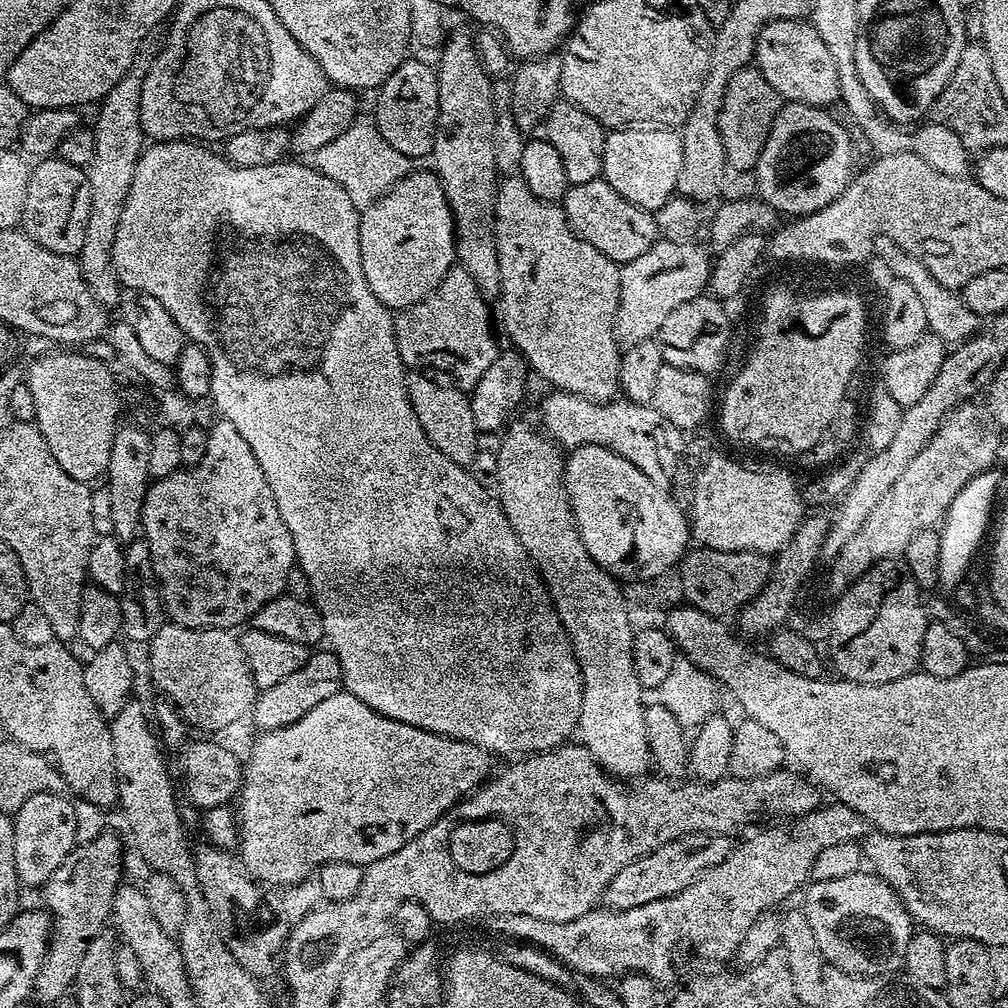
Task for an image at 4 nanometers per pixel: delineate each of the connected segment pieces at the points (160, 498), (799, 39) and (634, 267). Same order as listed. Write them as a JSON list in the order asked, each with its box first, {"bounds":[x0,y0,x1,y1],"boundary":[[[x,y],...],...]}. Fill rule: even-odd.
[{"bounds":[140,418,296,618],"boundary":[[[223,418],[217,419],[216,425],[211,425],[211,427],[208,428],[208,445],[206,446],[206,454],[204,457],[200,459],[199,464],[195,465],[194,471],[196,472],[193,474],[193,476],[188,476],[184,480],[184,484],[172,484],[176,482],[156,482],[149,487],[149,490],[147,494],[144,495],[144,509],[142,510],[142,518],[140,519],[140,523],[142,525],[142,540],[145,540],[146,543],[148,543],[148,556],[150,559],[152,559],[152,568],[154,571],[156,571],[155,579],[158,581],[158,587],[160,590],[160,595],[162,597],[162,604],[163,607],[166,609],[167,615],[168,612],[170,615],[169,617],[172,618],[180,618],[183,616],[180,616],[185,612],[188,616],[204,616],[207,614],[207,612],[212,612],[215,610],[215,608],[220,608],[224,604],[224,592],[226,595],[228,595],[228,604],[232,608],[237,608],[238,611],[242,612],[245,610],[246,606],[250,603],[252,604],[264,604],[267,605],[269,602],[277,599],[281,595],[280,592],[283,590],[284,587],[288,584],[288,575],[291,574],[292,568],[294,572],[294,565],[296,564],[296,551],[294,550],[294,542],[292,541],[291,534],[288,533],[286,530],[286,526],[282,522],[282,514],[278,514],[278,502],[274,498],[274,494],[270,490],[270,486],[266,482],[266,478],[262,474],[262,466],[258,466],[258,458],[254,458],[254,450],[250,450],[250,445],[247,444],[246,438],[242,438],[242,434],[238,434],[238,430],[234,430],[234,426],[232,423],[230,423],[228,420],[225,420]]]},{"bounds":[755,20,840,109],"boundary":[[[771,20],[760,29],[756,38],[755,67],[770,82],[770,86],[785,101],[793,104],[808,104],[812,108],[827,109],[828,104],[840,100],[838,66],[834,54],[822,42],[811,22],[799,20]]]},{"bounds":[620,238,713,317],"boundary":[[[663,238],[657,241],[657,244],[649,243],[644,253],[634,258],[634,262],[621,267],[620,299],[624,302],[634,302],[638,314],[658,314],[664,317],[678,306],[682,306],[682,302],[690,302],[707,289],[708,273],[712,270],[713,261],[710,259],[709,249],[704,244],[702,246],[696,244],[697,242],[668,241]],[[664,296],[672,301],[660,304]]]}]

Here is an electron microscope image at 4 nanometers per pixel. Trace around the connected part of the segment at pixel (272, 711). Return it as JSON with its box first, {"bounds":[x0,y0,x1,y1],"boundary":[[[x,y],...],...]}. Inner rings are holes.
{"bounds":[250,650,344,732],"boundary":[[[331,650],[313,651],[308,657],[308,661],[298,670],[294,670],[294,674],[286,674],[286,678],[282,678],[282,682],[274,682],[274,686],[263,689],[257,695],[256,704],[250,713],[250,720],[257,724],[260,732],[290,726],[294,722],[298,722],[298,718],[310,714],[310,710],[314,710],[314,706],[318,706],[318,702],[326,702],[326,698],[341,691],[343,682],[344,675],[336,653]]]}

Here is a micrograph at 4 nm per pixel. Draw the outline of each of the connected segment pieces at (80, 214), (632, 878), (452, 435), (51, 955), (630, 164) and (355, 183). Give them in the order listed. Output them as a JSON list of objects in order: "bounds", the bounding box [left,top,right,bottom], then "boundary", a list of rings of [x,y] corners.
[{"bounds":[20,158,90,258],"boundary":[[[59,158],[41,159],[30,174],[30,186],[26,186],[26,206],[20,219],[24,235],[54,254],[76,258],[79,257],[82,242],[86,238],[86,222],[89,218],[90,182],[87,171]]]},{"bounds":[603,832,734,910],"boundary":[[[693,832],[690,836],[680,836],[677,840],[659,844],[646,855],[622,866],[622,870],[618,870],[618,874],[614,874],[614,878],[609,882],[603,899],[613,909],[630,910],[634,906],[642,906],[646,902],[678,894],[710,866],[728,857],[734,847],[733,841],[728,840],[731,839],[724,834]]]},{"bounds":[404,370,478,469],"boundary":[[[412,370],[404,377],[404,385],[408,391],[408,401],[430,442],[446,458],[450,458],[458,466],[466,469],[473,467],[476,460],[476,438],[478,431],[474,422],[473,411],[469,393],[461,390],[451,383],[439,384],[436,380],[431,380],[431,375],[420,370]]]},{"bounds":[34,834,123,1002],"boundary":[[[103,834],[93,841],[77,843],[66,862],[62,862],[62,866],[47,877],[44,904],[52,911],[52,941],[48,944],[48,953],[36,979],[34,992],[37,997],[40,995],[44,1000],[55,1002],[75,985],[86,946],[98,933],[105,931],[109,923],[114,894],[122,883],[120,867],[123,864],[119,838]]]},{"bounds":[603,126,683,214],"boundary":[[[625,126],[609,131],[604,138],[603,179],[626,202],[655,214],[676,192],[683,149],[681,133],[668,126]]]},{"bounds":[314,118,409,210],"boundary":[[[357,118],[350,130],[338,134],[334,142],[326,142],[326,146],[322,146],[322,150],[314,154],[314,167],[338,182],[338,186],[342,186],[346,194],[350,194],[350,202],[354,202],[354,206],[361,210],[370,207],[379,196],[385,196],[398,181],[409,175],[408,164],[409,157],[394,150],[394,146],[390,146],[390,142],[382,138],[376,121],[372,118]]]}]

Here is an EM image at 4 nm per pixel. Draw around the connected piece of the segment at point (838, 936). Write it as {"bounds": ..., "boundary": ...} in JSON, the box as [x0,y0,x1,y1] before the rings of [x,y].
{"bounds":[803,870,914,977],"boundary":[[[861,870],[842,878],[812,880],[803,892],[804,913],[827,963],[855,976],[887,977],[906,964],[914,921],[900,895],[881,876]]]}

